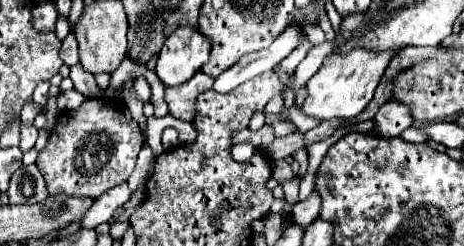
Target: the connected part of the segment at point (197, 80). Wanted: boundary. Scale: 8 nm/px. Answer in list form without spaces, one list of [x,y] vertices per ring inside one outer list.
[[[198,71],[188,83],[180,87],[168,87],[164,93],[164,101],[168,103],[170,115],[182,121],[192,121],[196,113],[196,97],[208,89],[212,89],[214,79]]]

